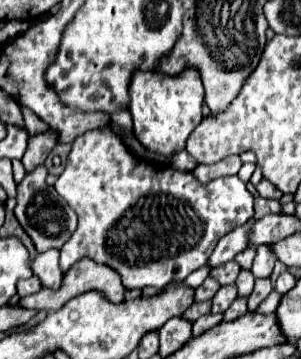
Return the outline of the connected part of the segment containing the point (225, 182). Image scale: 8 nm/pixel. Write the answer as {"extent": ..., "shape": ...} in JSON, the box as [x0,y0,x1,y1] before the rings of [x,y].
{"extent":[54,126,254,290],"shape":[[[110,126],[84,132],[72,142],[66,168],[58,176],[54,188],[78,214],[78,226],[60,250],[60,268],[66,272],[76,260],[90,256],[92,260],[108,264],[120,272],[128,290],[142,290],[144,286],[154,286],[160,290],[172,280],[184,280],[192,270],[208,262],[216,242],[224,234],[242,226],[254,216],[254,196],[238,176],[218,178],[212,180],[212,184],[202,186],[192,172],[176,170],[170,164],[152,164],[132,154]]]}

